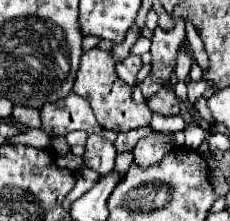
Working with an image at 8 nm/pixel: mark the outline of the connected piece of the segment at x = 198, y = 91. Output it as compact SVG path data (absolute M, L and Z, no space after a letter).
M190 81L188 83L188 99L190 99L190 103L194 103L198 97L202 97L202 93L204 93L204 89L210 89L212 85L208 83L208 81Z

